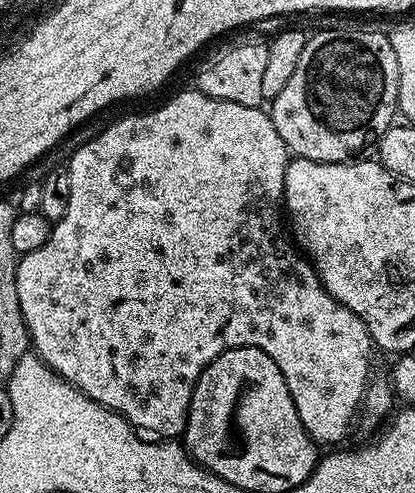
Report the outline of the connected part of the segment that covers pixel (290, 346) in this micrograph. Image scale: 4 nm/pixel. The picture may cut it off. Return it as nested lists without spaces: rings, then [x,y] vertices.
[[[198,90],[190,91],[177,93],[172,100],[165,101],[152,112],[127,116],[109,125],[104,132],[97,133],[88,144],[81,145],[72,154],[71,165],[65,168],[69,174],[69,206],[65,210],[65,218],[54,221],[45,246],[22,253],[16,266],[17,296],[21,313],[24,314],[24,324],[31,337],[30,347],[34,355],[40,356],[61,378],[93,398],[93,402],[126,418],[132,428],[159,438],[175,438],[187,425],[191,395],[205,366],[230,348],[257,346],[265,350],[265,354],[277,362],[281,374],[285,374],[289,394],[293,394],[293,406],[297,406],[297,414],[311,439],[319,446],[335,444],[357,420],[369,387],[373,353],[371,336],[365,322],[361,322],[353,310],[341,306],[341,302],[325,290],[314,267],[304,259],[292,237],[285,231],[283,187],[289,153],[270,115],[262,107],[237,106],[237,102],[209,98]]]

